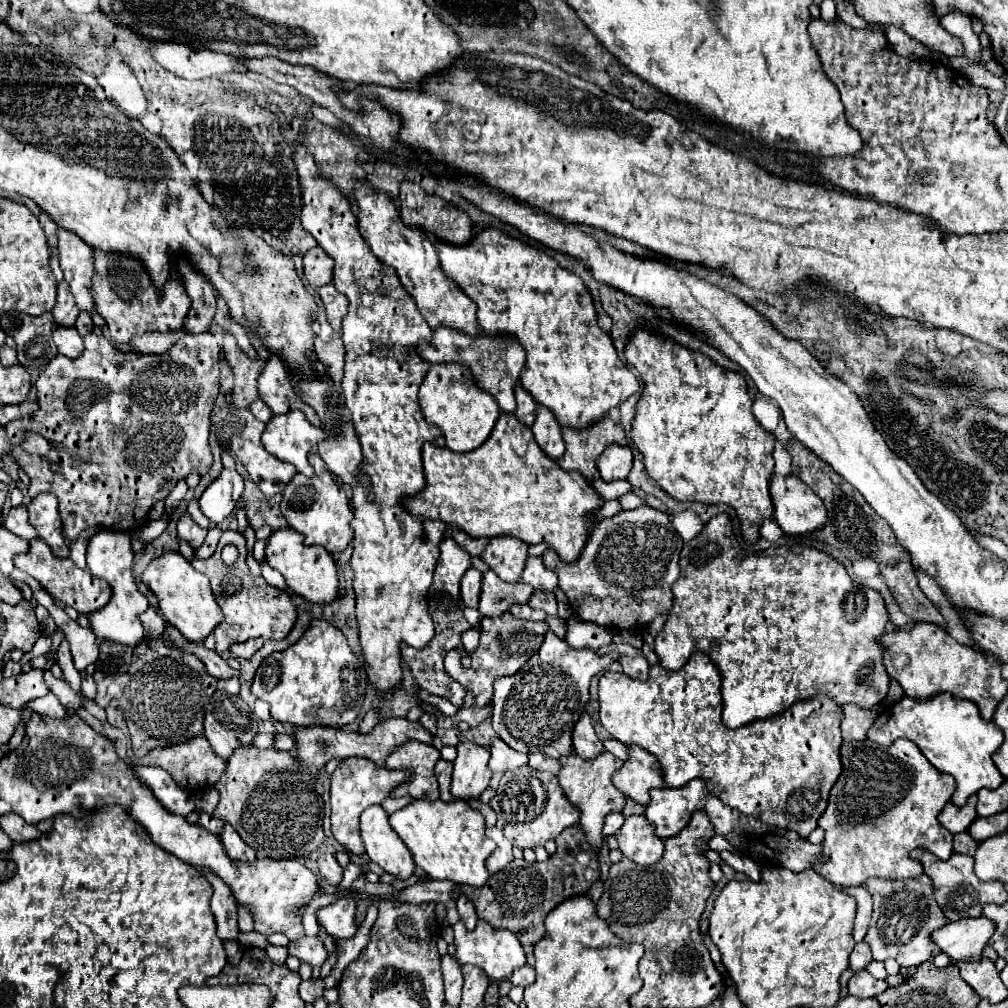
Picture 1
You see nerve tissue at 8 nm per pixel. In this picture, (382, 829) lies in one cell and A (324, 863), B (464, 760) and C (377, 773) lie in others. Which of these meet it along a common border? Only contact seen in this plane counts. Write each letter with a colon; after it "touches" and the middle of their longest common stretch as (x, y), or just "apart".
A: apart
B: apart
C: touches (359, 829)

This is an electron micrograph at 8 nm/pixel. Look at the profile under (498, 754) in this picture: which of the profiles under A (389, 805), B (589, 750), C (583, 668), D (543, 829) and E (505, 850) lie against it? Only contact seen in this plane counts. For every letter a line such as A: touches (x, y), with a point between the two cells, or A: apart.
A: apart
B: apart
C: touches (509, 745)
D: touches (514, 768)
E: apart

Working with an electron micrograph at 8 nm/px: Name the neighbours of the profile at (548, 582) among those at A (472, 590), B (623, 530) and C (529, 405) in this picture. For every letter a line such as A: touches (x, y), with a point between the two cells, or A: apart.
A: apart
B: touches (551, 570)
C: apart

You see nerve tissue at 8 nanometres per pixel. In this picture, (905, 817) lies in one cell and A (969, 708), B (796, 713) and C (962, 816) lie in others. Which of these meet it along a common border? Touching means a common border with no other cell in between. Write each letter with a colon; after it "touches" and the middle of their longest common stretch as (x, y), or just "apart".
A: touches (921, 754)
B: touches (834, 782)
C: touches (941, 823)

